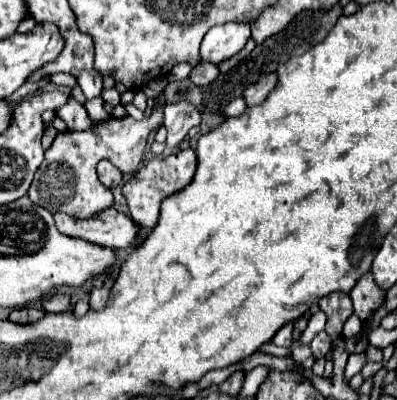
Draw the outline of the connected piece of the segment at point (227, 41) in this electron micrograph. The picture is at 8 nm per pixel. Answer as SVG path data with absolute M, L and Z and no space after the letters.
M234 22L212 26L200 44L200 58L202 62L220 64L238 54L246 46L248 38L250 30L244 24L240 24L240 30L234 30Z

